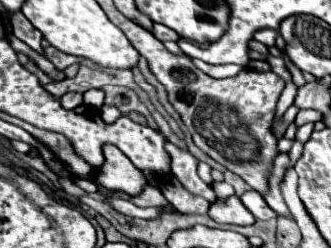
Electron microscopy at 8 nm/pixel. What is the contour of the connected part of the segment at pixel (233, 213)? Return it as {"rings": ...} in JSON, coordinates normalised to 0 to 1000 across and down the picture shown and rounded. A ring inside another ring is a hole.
{"rings":[[[695,790],[683,806],[653,798],[653,815],[640,815],[628,839],[628,871],[665,903],[725,903],[725,911],[749,911],[773,887],[737,839],[737,823],[725,815],[719,790]]]}

